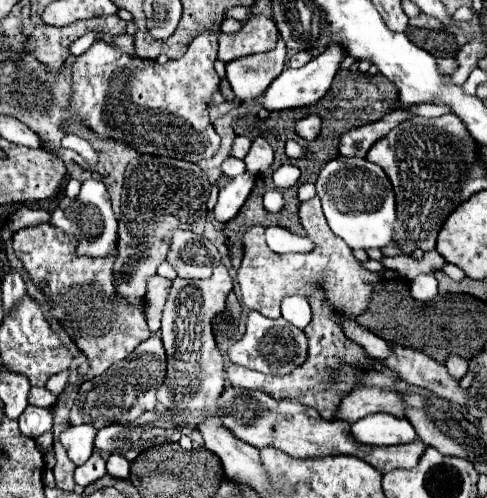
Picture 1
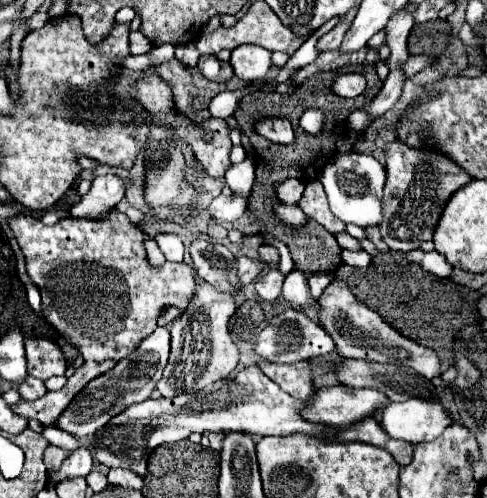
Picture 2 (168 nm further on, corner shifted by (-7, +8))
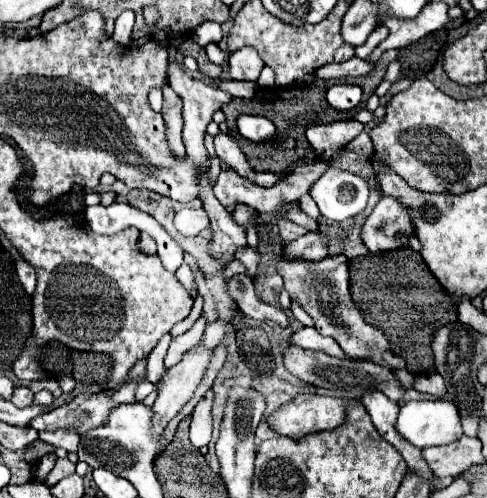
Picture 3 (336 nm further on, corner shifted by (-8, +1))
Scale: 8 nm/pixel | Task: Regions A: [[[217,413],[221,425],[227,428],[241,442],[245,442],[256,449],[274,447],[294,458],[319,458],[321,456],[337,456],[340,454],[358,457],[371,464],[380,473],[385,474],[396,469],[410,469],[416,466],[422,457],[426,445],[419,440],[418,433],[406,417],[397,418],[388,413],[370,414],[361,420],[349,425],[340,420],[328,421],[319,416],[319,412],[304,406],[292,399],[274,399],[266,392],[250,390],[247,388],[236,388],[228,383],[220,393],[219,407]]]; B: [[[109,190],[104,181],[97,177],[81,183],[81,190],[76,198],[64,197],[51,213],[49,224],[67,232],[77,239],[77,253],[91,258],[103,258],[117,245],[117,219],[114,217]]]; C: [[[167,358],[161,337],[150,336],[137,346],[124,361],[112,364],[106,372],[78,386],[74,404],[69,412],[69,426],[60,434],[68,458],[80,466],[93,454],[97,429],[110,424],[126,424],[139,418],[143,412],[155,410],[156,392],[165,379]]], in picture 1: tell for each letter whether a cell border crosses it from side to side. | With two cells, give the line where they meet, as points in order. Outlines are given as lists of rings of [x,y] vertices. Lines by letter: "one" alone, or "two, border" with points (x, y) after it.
A: two, border (351, 425), (351, 433), (360, 442), (370, 445), (395, 445), (418, 439)
B: one
C: two, border (69, 426), (79, 423), (90, 423), (96, 429)

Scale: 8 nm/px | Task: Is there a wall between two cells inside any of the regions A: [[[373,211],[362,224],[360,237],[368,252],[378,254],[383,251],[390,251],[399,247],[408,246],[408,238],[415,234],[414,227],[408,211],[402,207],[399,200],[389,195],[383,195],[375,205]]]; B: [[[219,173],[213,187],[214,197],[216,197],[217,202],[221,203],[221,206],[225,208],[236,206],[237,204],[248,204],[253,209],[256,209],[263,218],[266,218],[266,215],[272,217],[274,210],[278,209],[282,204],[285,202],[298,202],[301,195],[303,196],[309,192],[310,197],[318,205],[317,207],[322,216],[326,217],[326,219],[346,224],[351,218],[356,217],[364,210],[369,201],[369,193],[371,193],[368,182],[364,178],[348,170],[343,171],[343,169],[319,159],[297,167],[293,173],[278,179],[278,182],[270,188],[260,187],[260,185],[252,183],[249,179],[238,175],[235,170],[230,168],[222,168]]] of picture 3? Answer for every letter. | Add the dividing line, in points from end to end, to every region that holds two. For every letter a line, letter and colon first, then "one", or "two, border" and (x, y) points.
A: one
B: two, border (330, 163), (308, 188), (309, 191)

